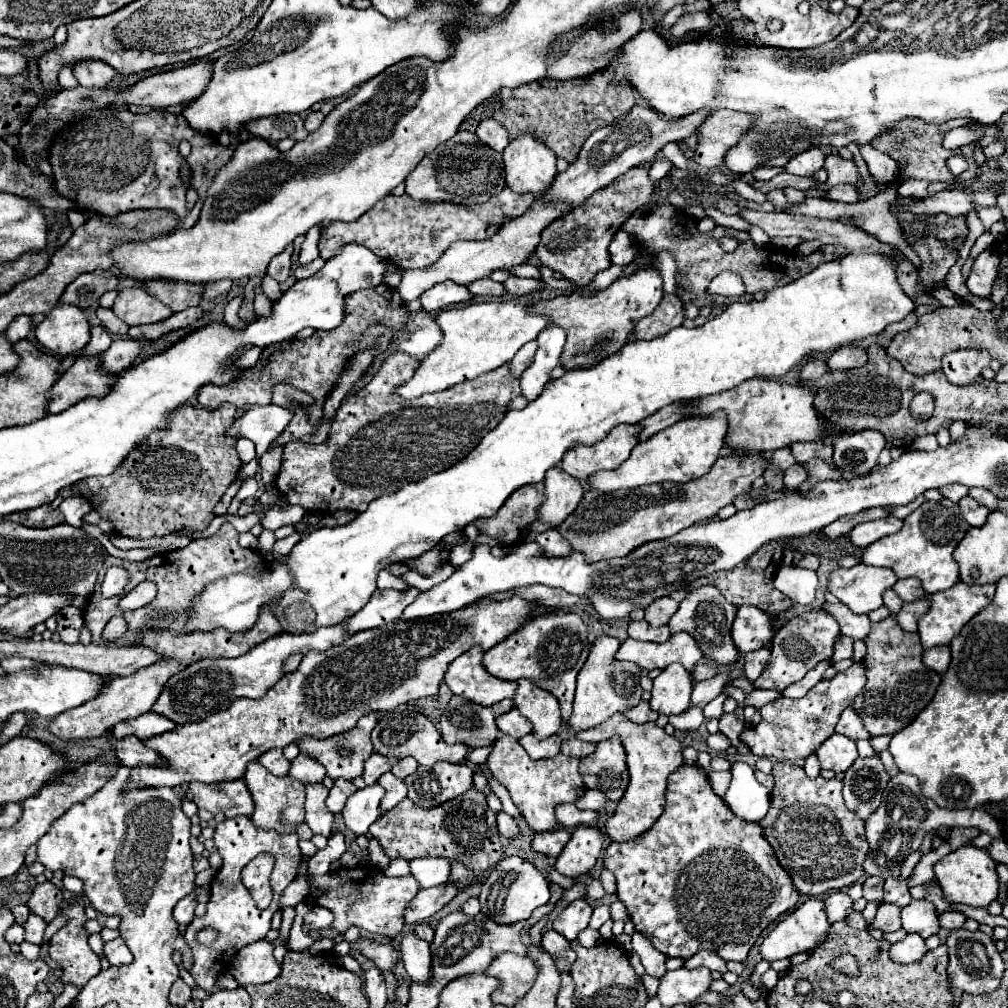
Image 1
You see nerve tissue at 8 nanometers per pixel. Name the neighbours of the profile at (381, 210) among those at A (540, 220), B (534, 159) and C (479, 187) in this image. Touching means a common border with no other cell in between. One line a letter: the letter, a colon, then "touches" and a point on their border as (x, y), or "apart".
A: touches (452, 244)
B: touches (521, 192)
C: touches (454, 202)

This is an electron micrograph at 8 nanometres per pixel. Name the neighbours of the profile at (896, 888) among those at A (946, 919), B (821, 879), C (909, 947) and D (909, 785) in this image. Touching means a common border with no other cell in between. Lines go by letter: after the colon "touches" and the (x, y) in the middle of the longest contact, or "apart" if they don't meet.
A: apart
B: apart
C: apart
D: touches (892, 876)

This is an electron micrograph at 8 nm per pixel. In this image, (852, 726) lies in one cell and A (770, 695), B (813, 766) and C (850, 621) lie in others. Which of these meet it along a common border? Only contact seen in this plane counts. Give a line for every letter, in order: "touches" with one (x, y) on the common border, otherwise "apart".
A: apart
B: apart
C: apart

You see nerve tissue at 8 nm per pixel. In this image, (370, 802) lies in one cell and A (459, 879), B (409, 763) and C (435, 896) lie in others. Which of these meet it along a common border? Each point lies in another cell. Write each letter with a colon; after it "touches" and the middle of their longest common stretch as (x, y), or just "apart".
A: touches (373, 821)
B: apart
C: apart

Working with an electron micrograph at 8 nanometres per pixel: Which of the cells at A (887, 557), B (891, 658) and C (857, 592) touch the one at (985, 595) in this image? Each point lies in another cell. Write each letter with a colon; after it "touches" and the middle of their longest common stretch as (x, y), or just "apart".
A: touches (943, 590)
B: touches (920, 640)
C: apart

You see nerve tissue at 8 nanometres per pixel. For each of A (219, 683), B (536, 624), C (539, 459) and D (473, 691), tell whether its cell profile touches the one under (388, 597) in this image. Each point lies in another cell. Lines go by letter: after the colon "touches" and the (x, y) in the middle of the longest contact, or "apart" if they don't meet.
A: touches (348, 624)
B: apart
C: touches (366, 602)
D: apart

